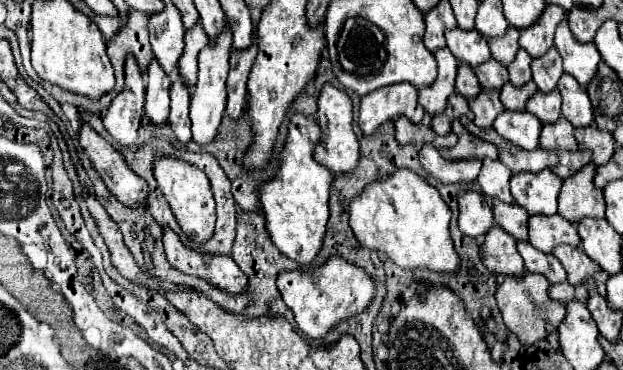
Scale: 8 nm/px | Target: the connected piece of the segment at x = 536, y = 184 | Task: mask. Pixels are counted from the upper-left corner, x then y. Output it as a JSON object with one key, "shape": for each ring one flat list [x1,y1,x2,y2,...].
{"shape":[[540,170,536,174,520,172,510,178,510,192,516,204,524,206,528,214,556,214,556,198,562,188,562,180,552,170]]}

